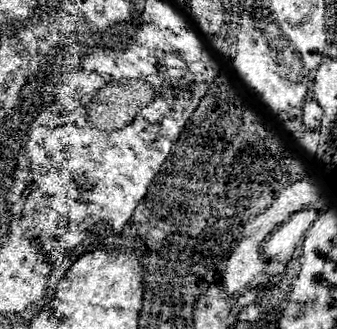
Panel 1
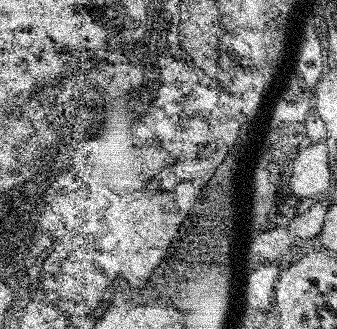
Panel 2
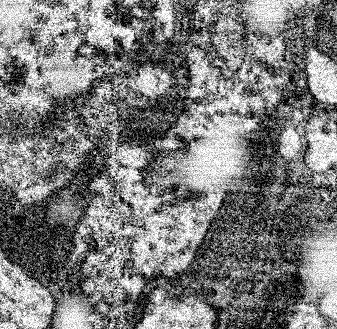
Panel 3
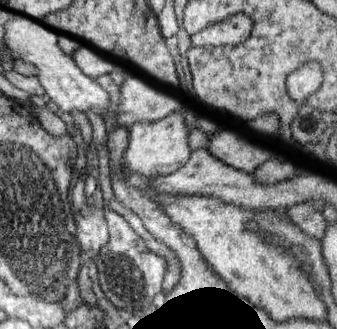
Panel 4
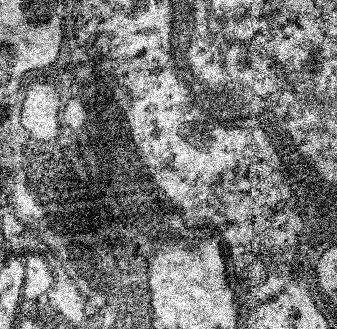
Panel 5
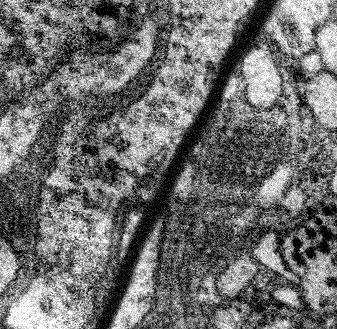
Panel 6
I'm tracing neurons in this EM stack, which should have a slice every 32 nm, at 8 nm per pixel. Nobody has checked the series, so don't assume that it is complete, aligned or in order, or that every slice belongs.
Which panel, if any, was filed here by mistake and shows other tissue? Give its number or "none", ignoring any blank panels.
4

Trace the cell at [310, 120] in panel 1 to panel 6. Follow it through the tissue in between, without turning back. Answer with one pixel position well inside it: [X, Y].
[310, 65]

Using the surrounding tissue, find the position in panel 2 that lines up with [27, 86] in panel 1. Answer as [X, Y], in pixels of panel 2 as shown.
[39, 153]

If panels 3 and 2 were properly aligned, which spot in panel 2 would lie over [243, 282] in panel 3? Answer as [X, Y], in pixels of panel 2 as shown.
[220, 284]

